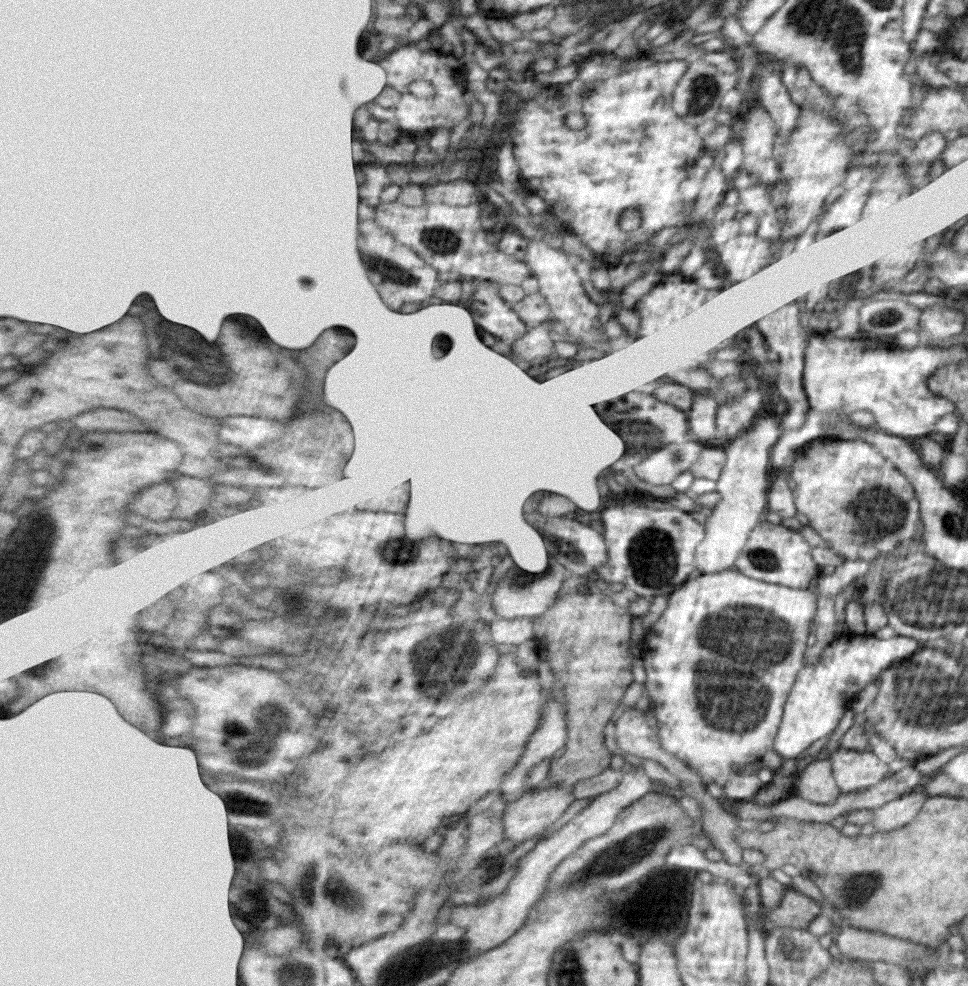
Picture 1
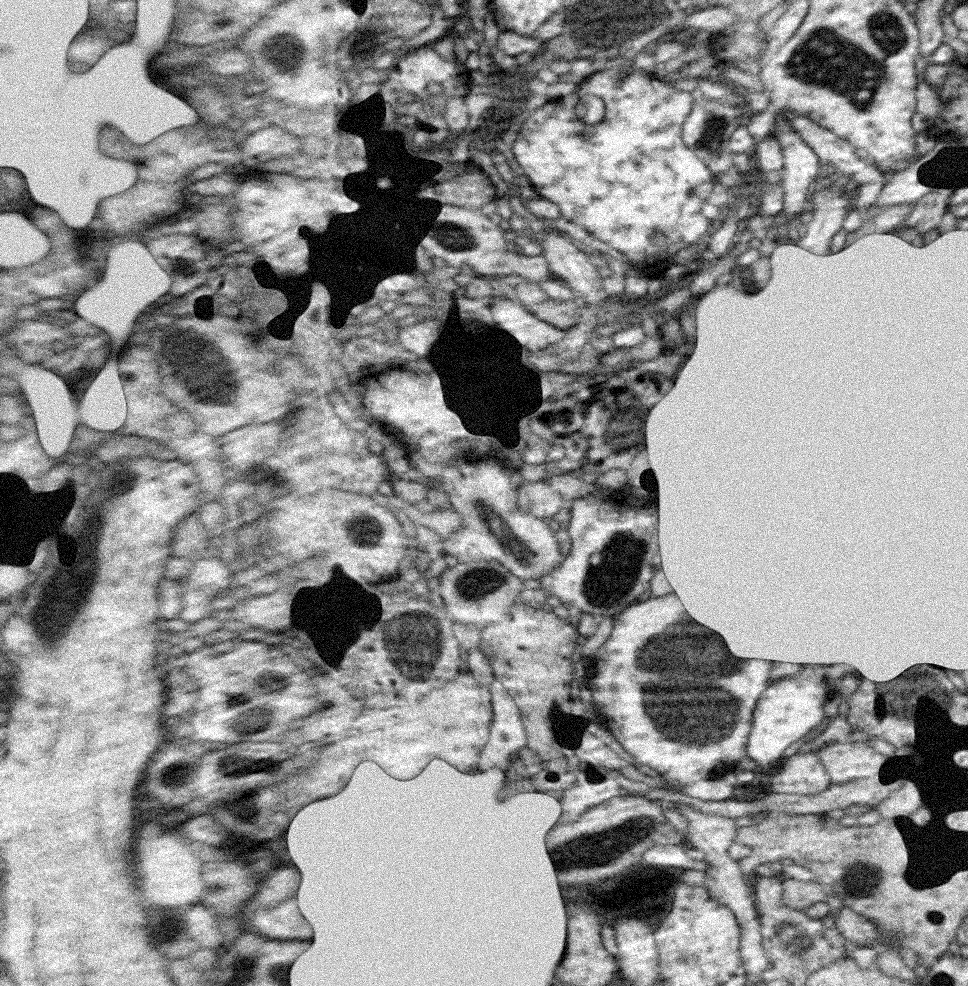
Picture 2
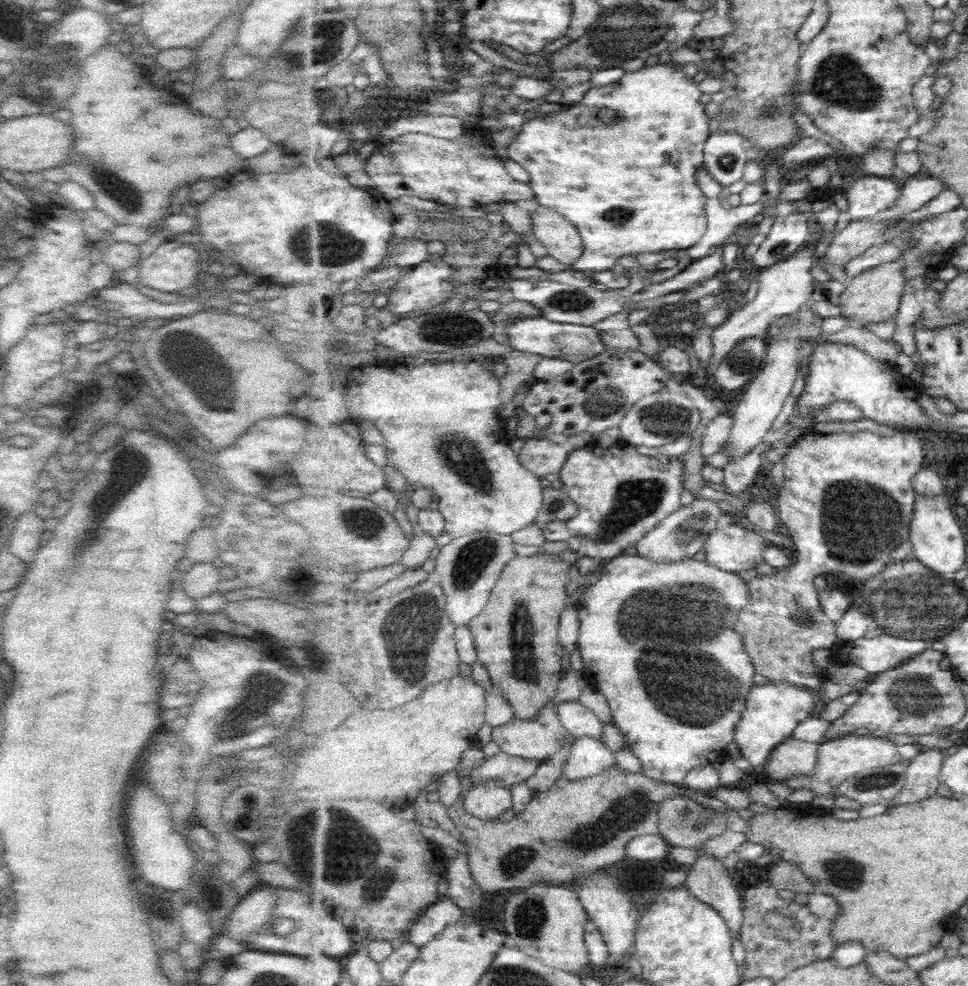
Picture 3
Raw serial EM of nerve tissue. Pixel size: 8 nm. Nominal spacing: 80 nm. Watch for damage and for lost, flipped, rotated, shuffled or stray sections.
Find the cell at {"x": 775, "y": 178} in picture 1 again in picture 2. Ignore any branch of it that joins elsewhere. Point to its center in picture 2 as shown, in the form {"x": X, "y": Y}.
{"x": 770, "y": 155}

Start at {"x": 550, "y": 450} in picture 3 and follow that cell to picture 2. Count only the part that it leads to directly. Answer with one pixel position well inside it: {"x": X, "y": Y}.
{"x": 538, "y": 499}

